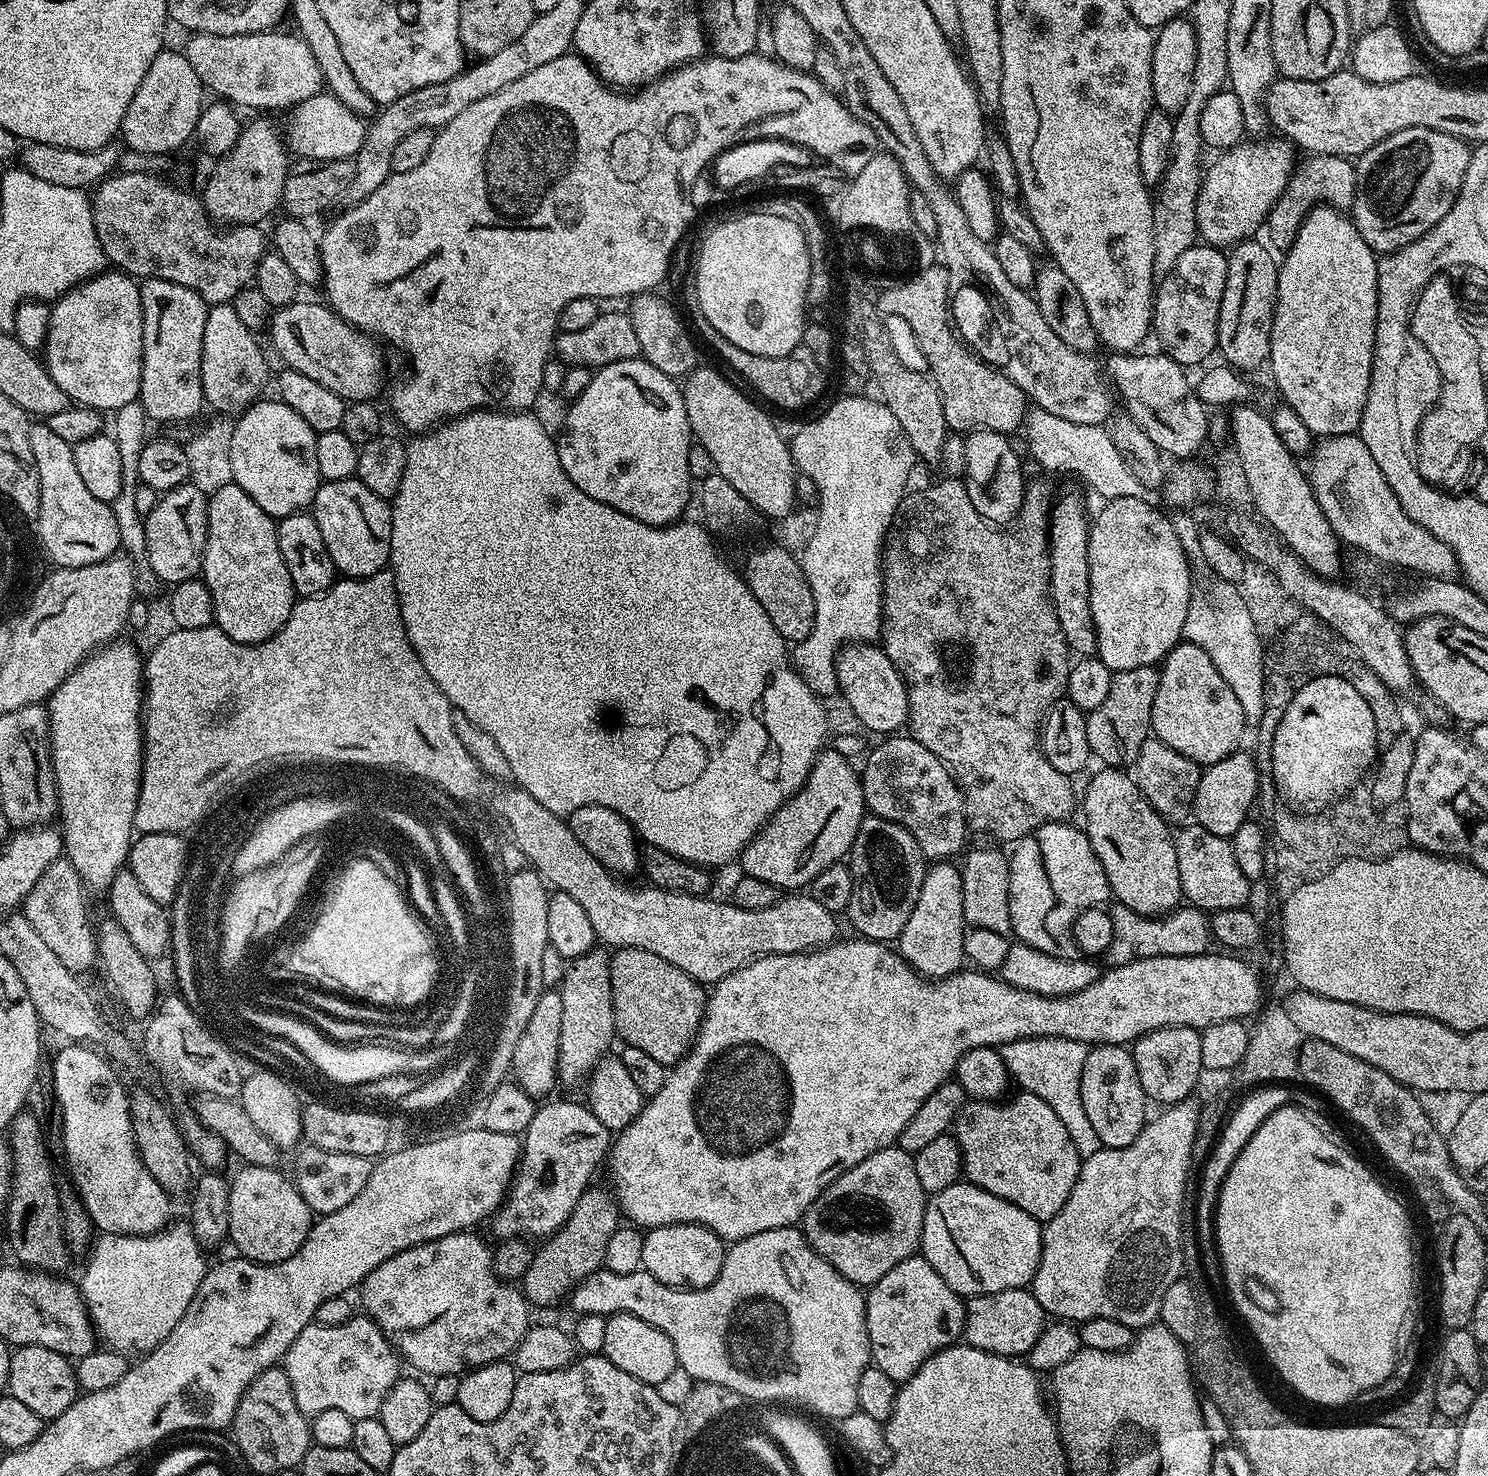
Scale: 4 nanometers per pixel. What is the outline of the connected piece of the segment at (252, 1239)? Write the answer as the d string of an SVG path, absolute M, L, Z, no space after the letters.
M241 1167L241 1172L230 1180L230 1244L245 1260L259 1264L277 1264L293 1256L306 1242L314 1223L314 1213L306 1206L295 1183L276 1168Z

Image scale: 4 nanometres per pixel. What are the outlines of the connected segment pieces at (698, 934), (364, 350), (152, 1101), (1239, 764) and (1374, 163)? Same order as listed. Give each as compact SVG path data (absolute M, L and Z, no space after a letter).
M497 787L492 794L499 801L497 808L500 808L504 816L508 816L512 830L520 841L516 849L522 850L525 861L539 872L541 880L551 885L555 891L570 894L570 898L574 898L574 902L578 902L578 906L586 910L586 918L590 918L590 926L594 926L597 941L609 949L650 950L650 954L666 958L670 966L678 966L678 970L690 974L690 978L697 980L699 984L715 986L719 980L734 974L734 970L746 966L760 956L811 952L837 939L837 917L830 910L826 910L826 906L818 906L811 894L788 894L766 910L746 910L731 902L723 904L720 900L708 900L707 895L692 896L689 892L667 892L665 888L651 886L631 888L620 881L623 879L617 873L602 866L602 862L598 862L598 858L594 858L594 854L590 854L590 850L586 850L586 846L578 842L578 838L574 838L574 834L561 817L546 810L542 802L534 802L534 798L530 798L530 794L526 794L523 788L511 787Z
M297 300L284 308L277 309L272 315L268 325L268 333L275 350L284 360L283 365L297 370L306 378L321 383L326 390L338 394L346 402L371 401L380 390L382 384L382 356L376 346L377 341L358 328L352 327L344 319L332 311L325 303L303 302Z
M140 1088L129 1095L128 1101L136 1145L146 1170L150 1170L154 1182L158 1182L158 1186L162 1186L162 1190L172 1198L182 1195L187 1188L189 1191L194 1184L194 1171L192 1172L194 1156L182 1128L180 1132L175 1118L168 1113L167 1108L154 1093Z
M1247 751L1231 752L1229 756L1222 758L1222 762L1207 765L1201 771L1198 790L1192 803L1195 823L1210 830L1210 834L1230 838L1234 830L1238 830L1238 826L1242 826L1242 822L1249 819L1256 802L1258 788L1259 776L1256 762Z
M1407 128L1390 134L1370 150L1366 150L1355 161L1356 196L1352 199L1350 219L1355 224L1358 234L1377 254L1397 252L1400 248L1410 246L1422 234L1426 234L1454 206L1466 178L1466 166L1470 166L1472 148L1463 140L1450 134L1442 134L1429 128Z

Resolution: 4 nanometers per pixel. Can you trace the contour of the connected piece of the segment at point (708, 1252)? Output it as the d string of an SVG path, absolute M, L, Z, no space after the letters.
M667 1224L644 1232L643 1271L671 1288L705 1288L718 1278L726 1251L725 1241L703 1224Z

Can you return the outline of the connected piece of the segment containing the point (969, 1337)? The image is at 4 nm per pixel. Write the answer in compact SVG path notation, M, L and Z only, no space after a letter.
M1028 1288L1002 1290L998 1294L974 1296L967 1301L964 1310L963 1339L972 1348L986 1350L990 1354L1020 1358L1031 1353L1045 1323L1044 1308Z

